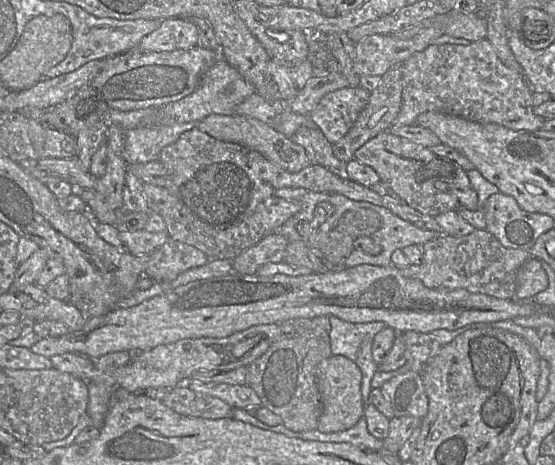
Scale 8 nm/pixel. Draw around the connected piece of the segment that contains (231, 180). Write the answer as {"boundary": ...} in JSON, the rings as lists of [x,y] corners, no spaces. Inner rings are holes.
{"boundary":[[[194,128],[191,131],[183,133],[177,141],[174,143],[166,146],[160,153],[158,162],[162,163],[163,166],[167,168],[167,170],[170,172],[172,176],[172,184],[167,187],[159,187],[159,186],[154,186],[151,184],[144,183],[143,185],[143,194],[145,196],[145,199],[147,201],[147,205],[149,207],[150,212],[155,212],[159,216],[162,217],[166,224],[167,228],[167,234],[169,236],[169,239],[182,242],[185,244],[188,244],[190,246],[193,246],[200,251],[202,251],[208,258],[209,260],[233,260],[236,258],[238,255],[240,255],[242,252],[247,250],[248,248],[256,245],[258,242],[260,242],[262,239],[267,237],[270,234],[274,234],[274,231],[282,226],[290,217],[295,215],[296,213],[299,212],[300,210],[300,203],[299,200],[284,200],[281,198],[277,198],[273,196],[273,193],[275,190],[280,189],[280,188],[304,188],[307,191],[312,191],[312,192],[328,192],[328,193],[337,193],[346,196],[347,198],[355,201],[365,201],[365,202],[370,202],[372,204],[375,204],[377,206],[381,206],[383,208],[388,209],[391,211],[393,214],[396,216],[400,217],[403,220],[406,220],[413,224],[414,226],[422,229],[422,230],[432,230],[438,232],[439,235],[444,235],[441,232],[440,226],[436,222],[435,218],[433,216],[425,215],[422,214],[415,209],[411,208],[408,206],[404,201],[402,202],[395,202],[390,198],[385,198],[380,196],[379,194],[375,193],[374,191],[371,190],[371,188],[362,186],[356,182],[353,182],[346,178],[342,172],[335,172],[332,170],[329,170],[323,166],[320,165],[309,165],[306,168],[302,169],[299,172],[296,173],[290,173],[285,171],[284,169],[280,168],[279,166],[275,165],[274,163],[270,162],[266,158],[264,158],[262,155],[257,153],[254,150],[251,150],[249,148],[246,148],[244,146],[234,144],[234,143],[227,143],[227,142],[221,142],[218,141],[211,136],[202,133],[199,131],[197,128]]]}

